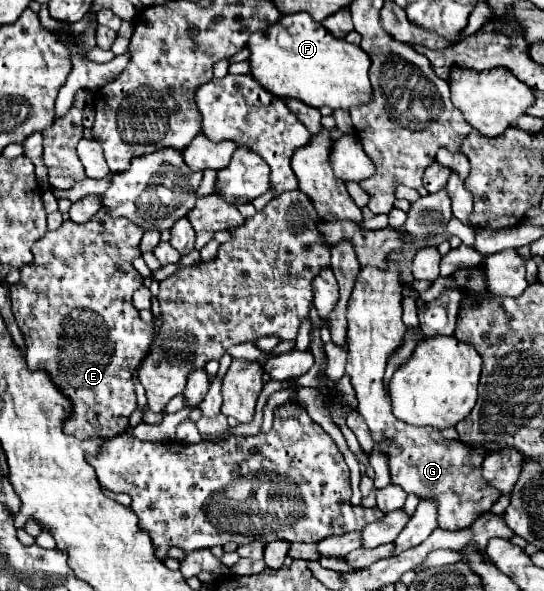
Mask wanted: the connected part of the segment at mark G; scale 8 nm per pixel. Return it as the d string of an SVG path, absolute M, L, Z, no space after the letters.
M387 263L387 271L375 267L363 267L347 309L347 375L359 399L359 413L363 415L371 439L379 445L379 451L389 459L391 483L399 485L407 493L415 493L419 499L431 499L437 505L437 521L445 531L459 531L471 527L473 521L491 511L493 503L501 497L493 485L485 483L481 475L481 463L487 455L485 447L465 445L461 441L449 441L432 427L407 425L393 417L389 393L383 385L383 373L389 357L401 347L405 325L401 321L401 291L397 263Z

